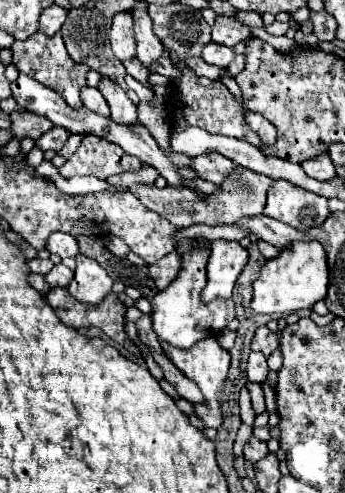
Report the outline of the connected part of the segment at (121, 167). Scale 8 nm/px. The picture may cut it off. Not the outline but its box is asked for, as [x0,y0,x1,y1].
[59,134,143,178]

